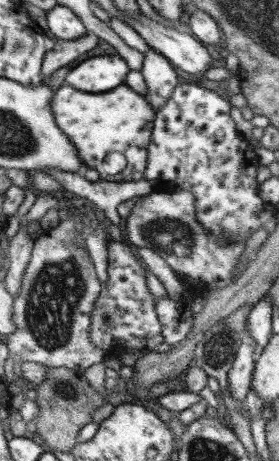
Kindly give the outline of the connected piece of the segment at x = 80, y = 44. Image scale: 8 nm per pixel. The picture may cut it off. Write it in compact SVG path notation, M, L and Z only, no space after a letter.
M89 33L87 36L75 40L57 38L51 43L46 53L42 73L44 75L51 75L51 73L59 71L61 67L69 65L71 61L75 61L83 53L95 49L97 45L99 45L99 36L93 33Z

